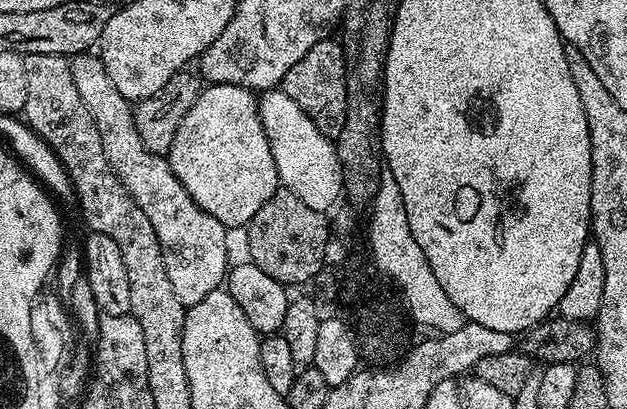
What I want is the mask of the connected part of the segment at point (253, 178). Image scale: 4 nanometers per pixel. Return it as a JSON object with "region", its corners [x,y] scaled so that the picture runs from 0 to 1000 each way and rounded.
{"region":[[[373,205],[322,213],[311,259],[305,259],[305,269],[298,269],[298,289],[285,298],[279,347],[273,347],[266,384],[279,435],[292,445],[292,465],[298,465],[298,474],[305,474],[308,491],[337,523],[337,533],[349,533],[349,543],[356,543],[365,562],[394,550],[408,516],[445,462],[439,386],[432,386],[432,357],[419,318],[411,252],[411,237],[400,215]]]}

